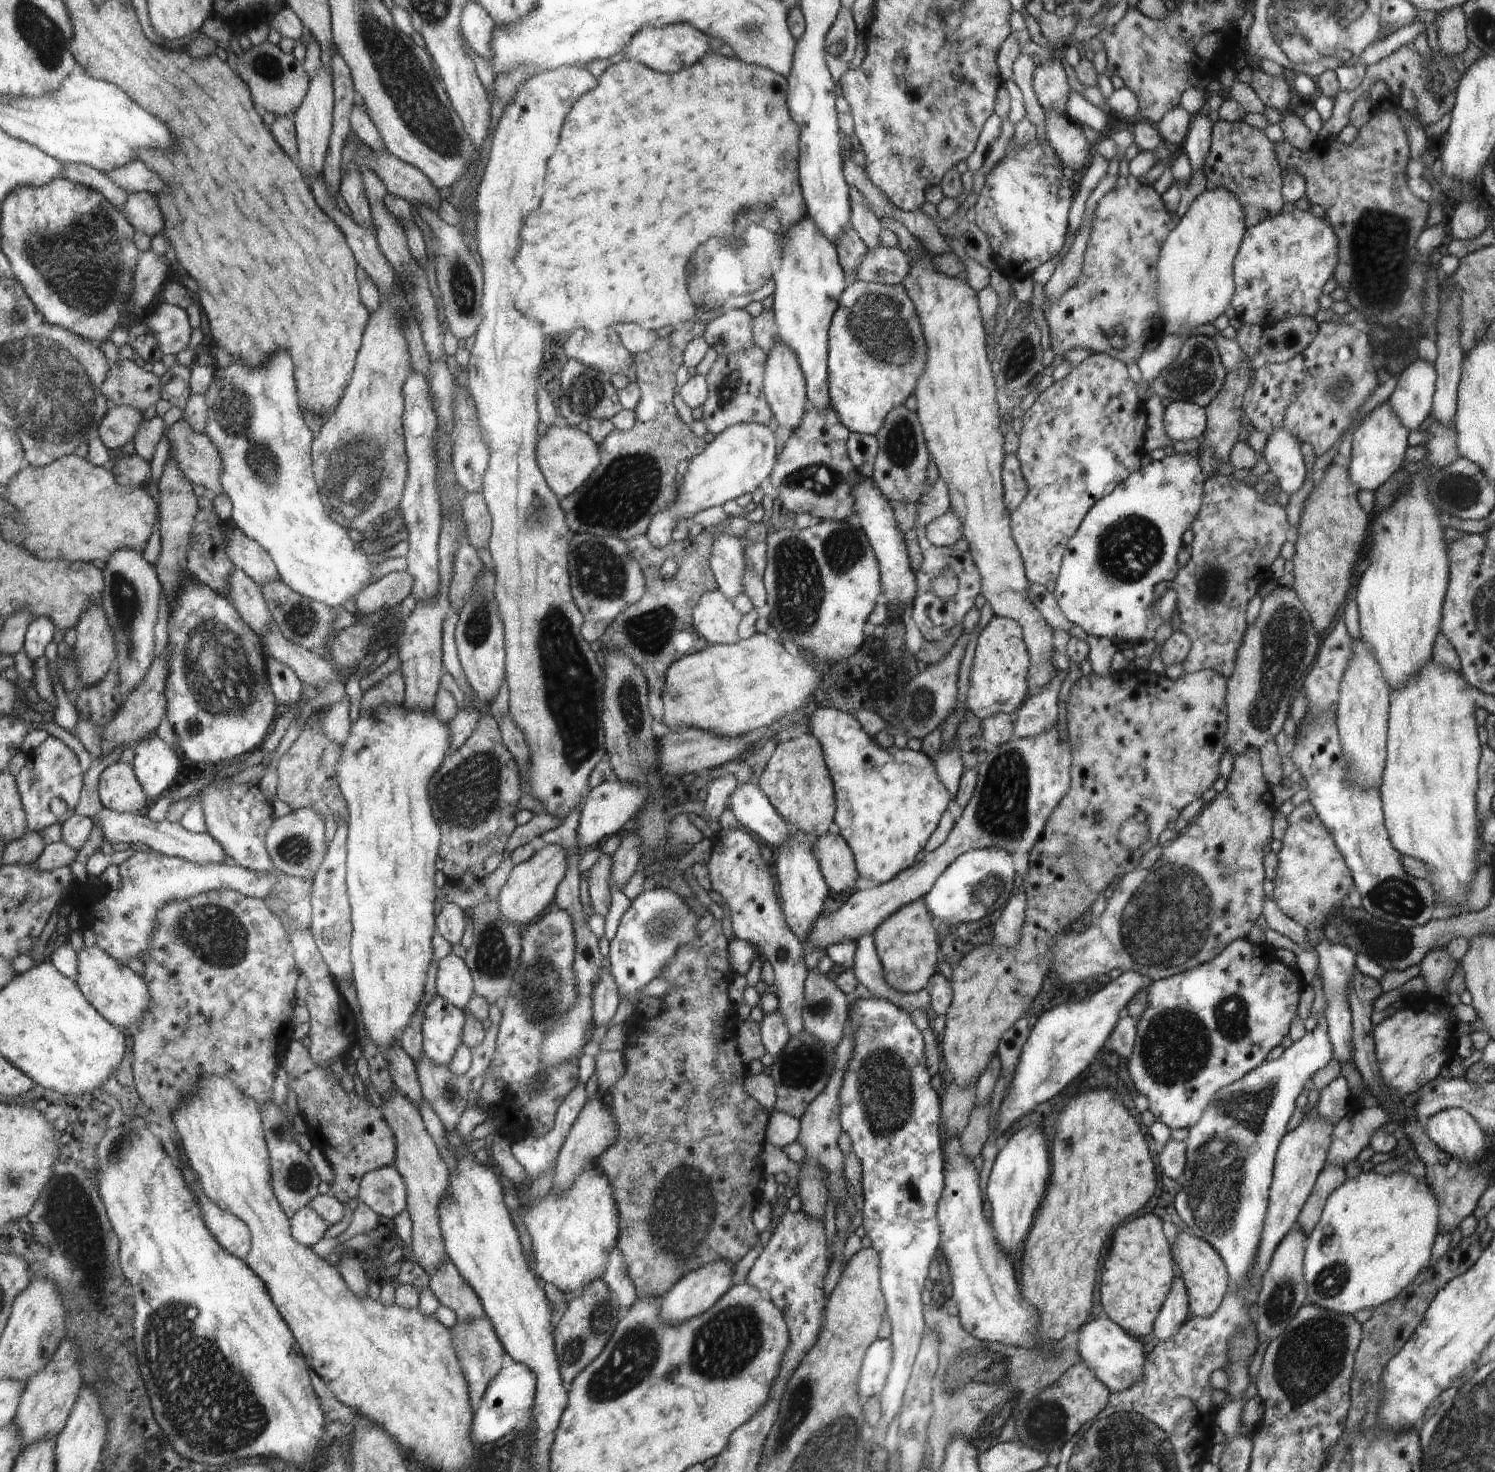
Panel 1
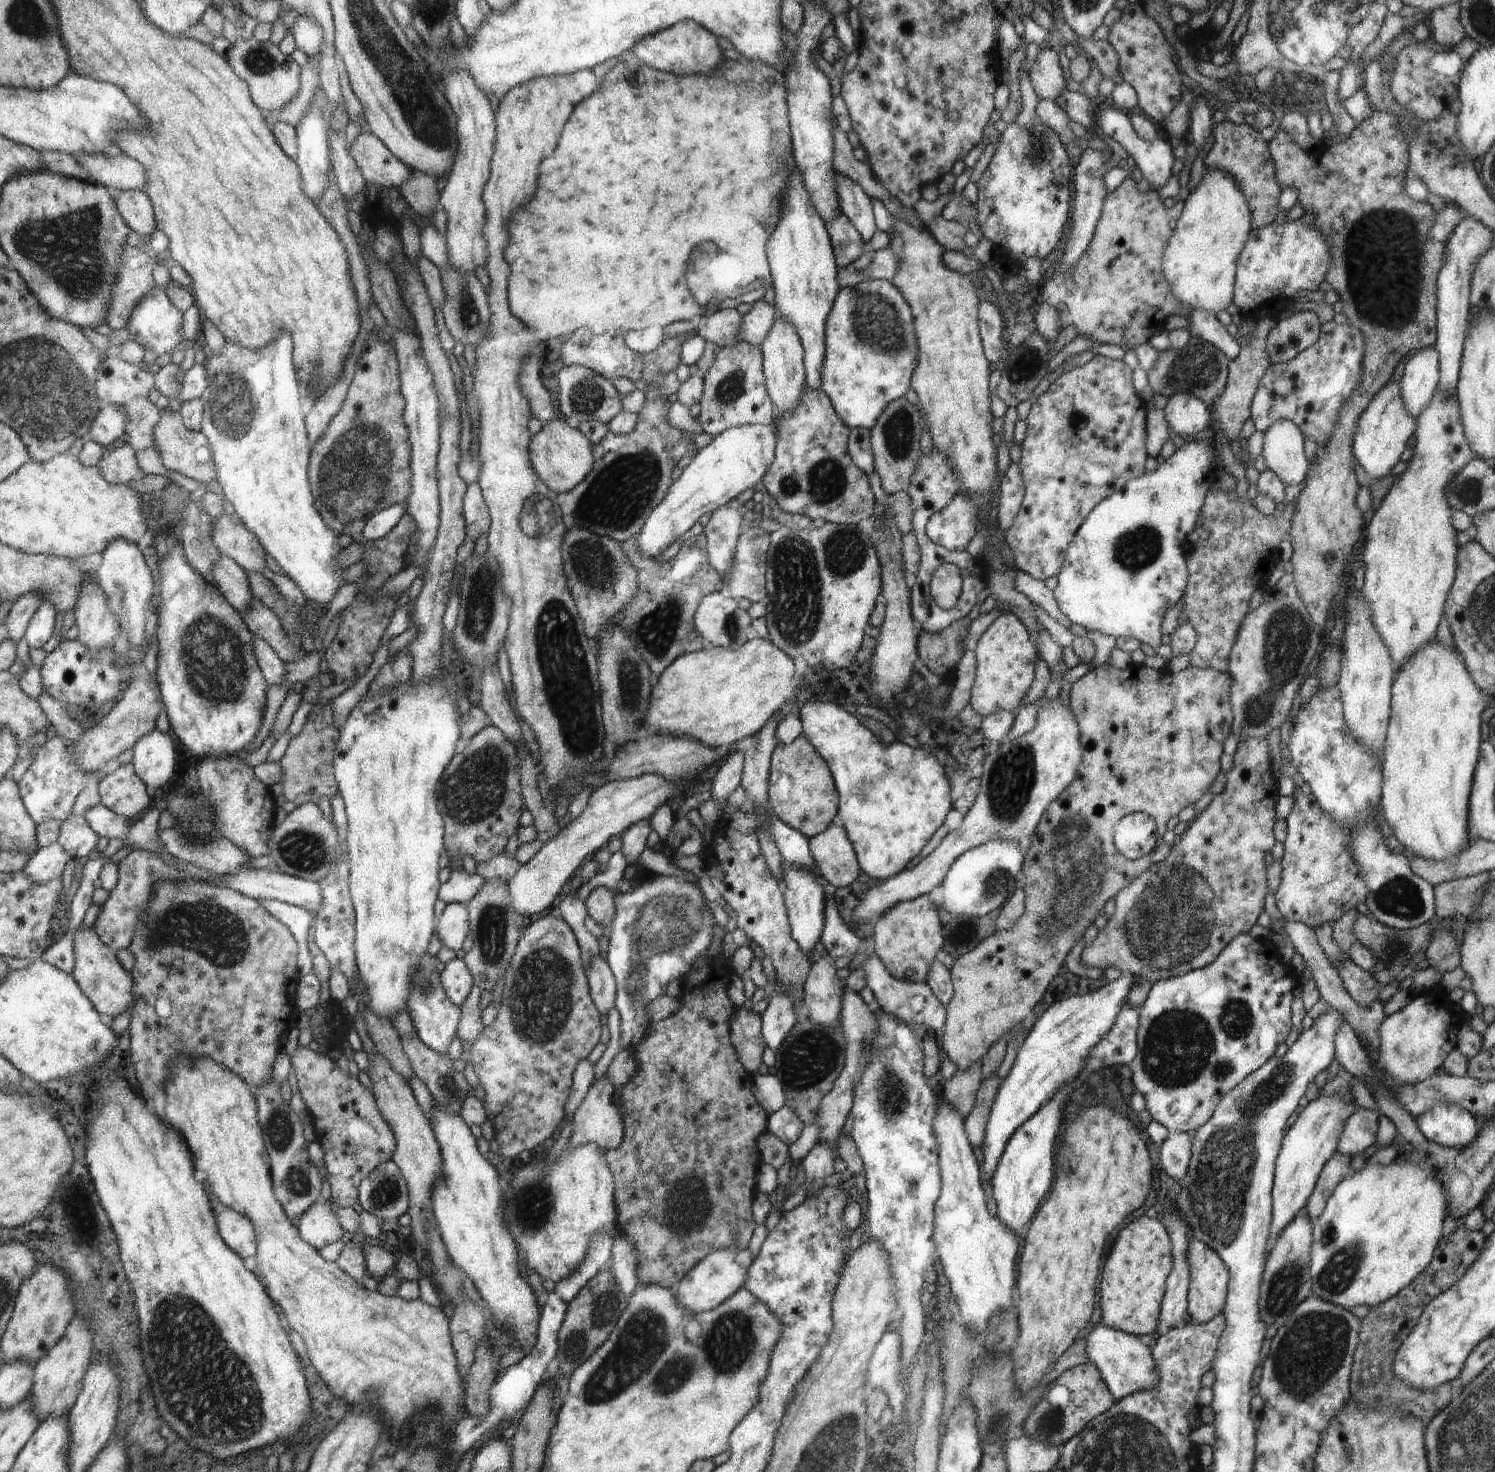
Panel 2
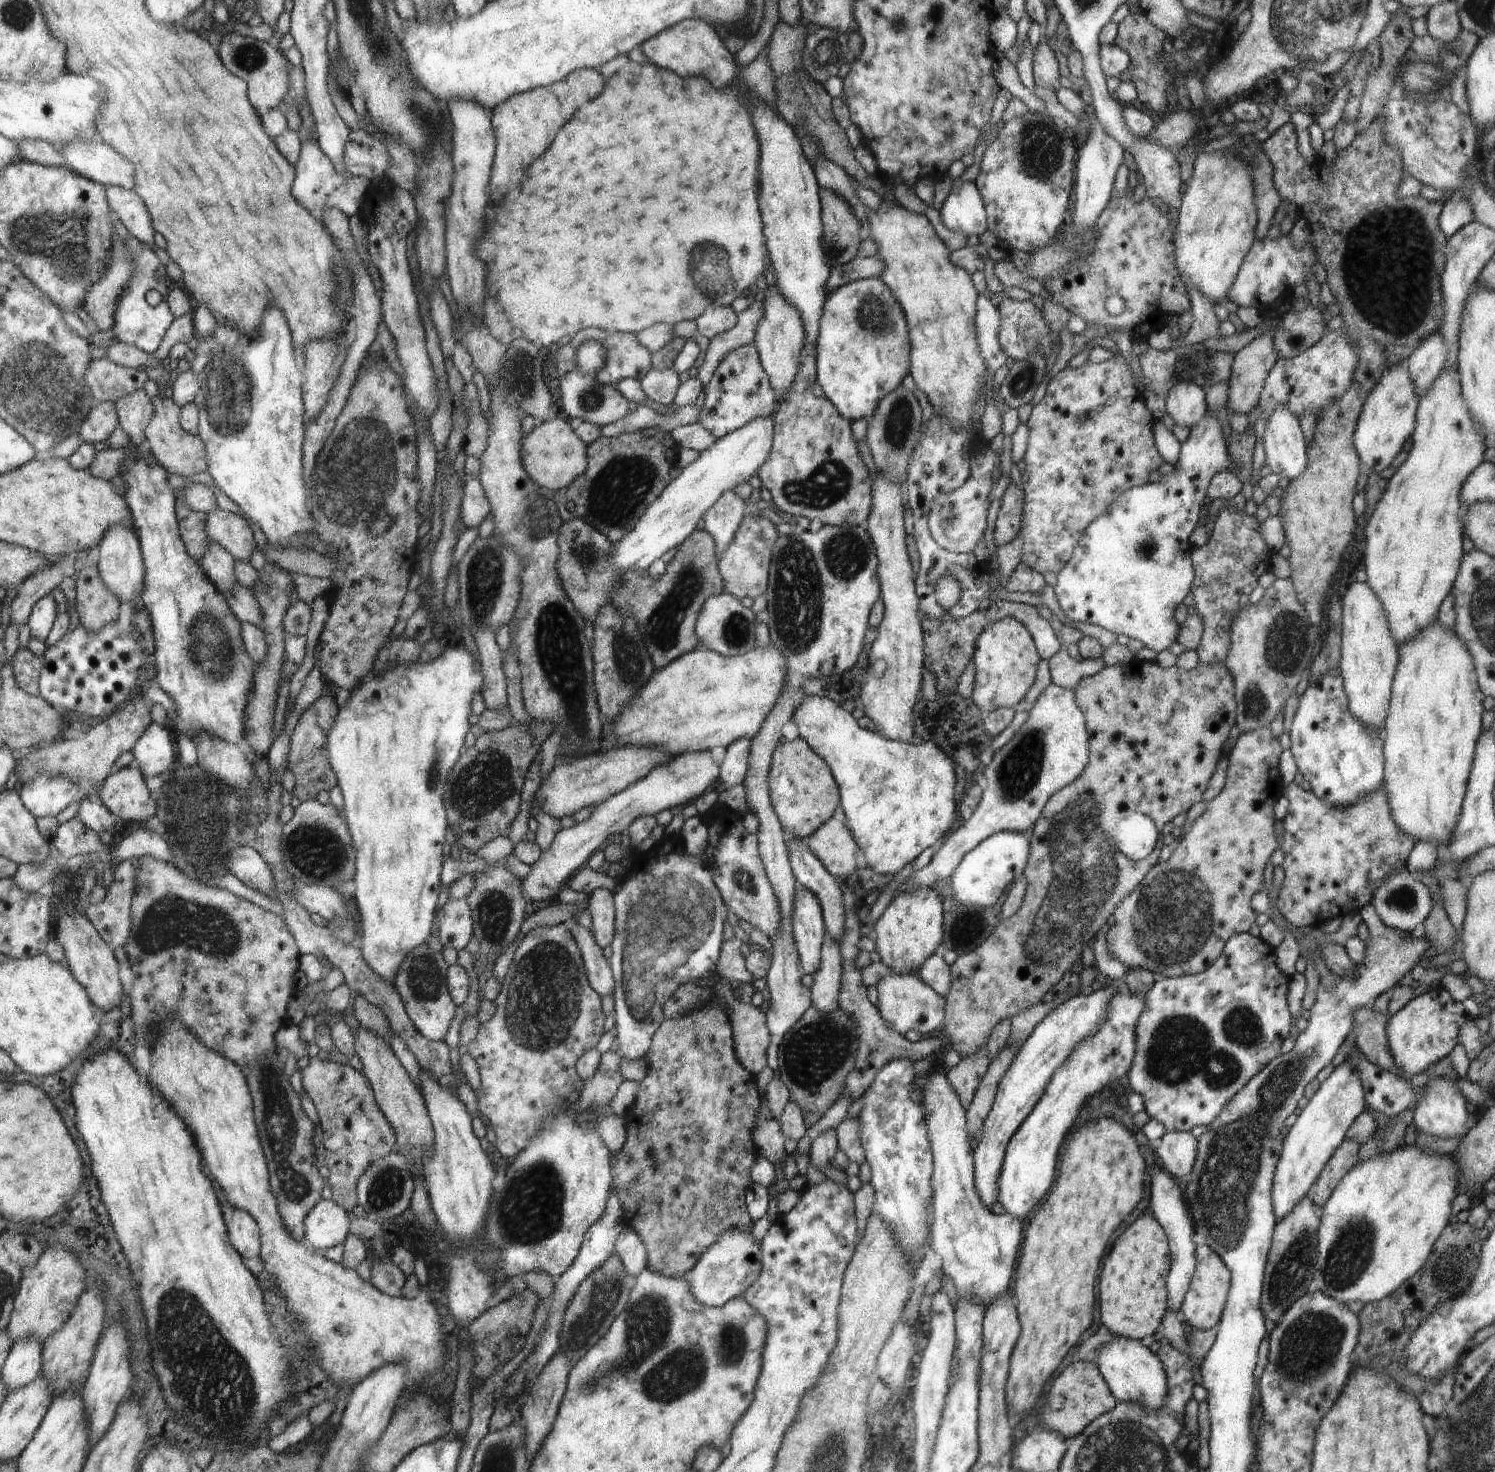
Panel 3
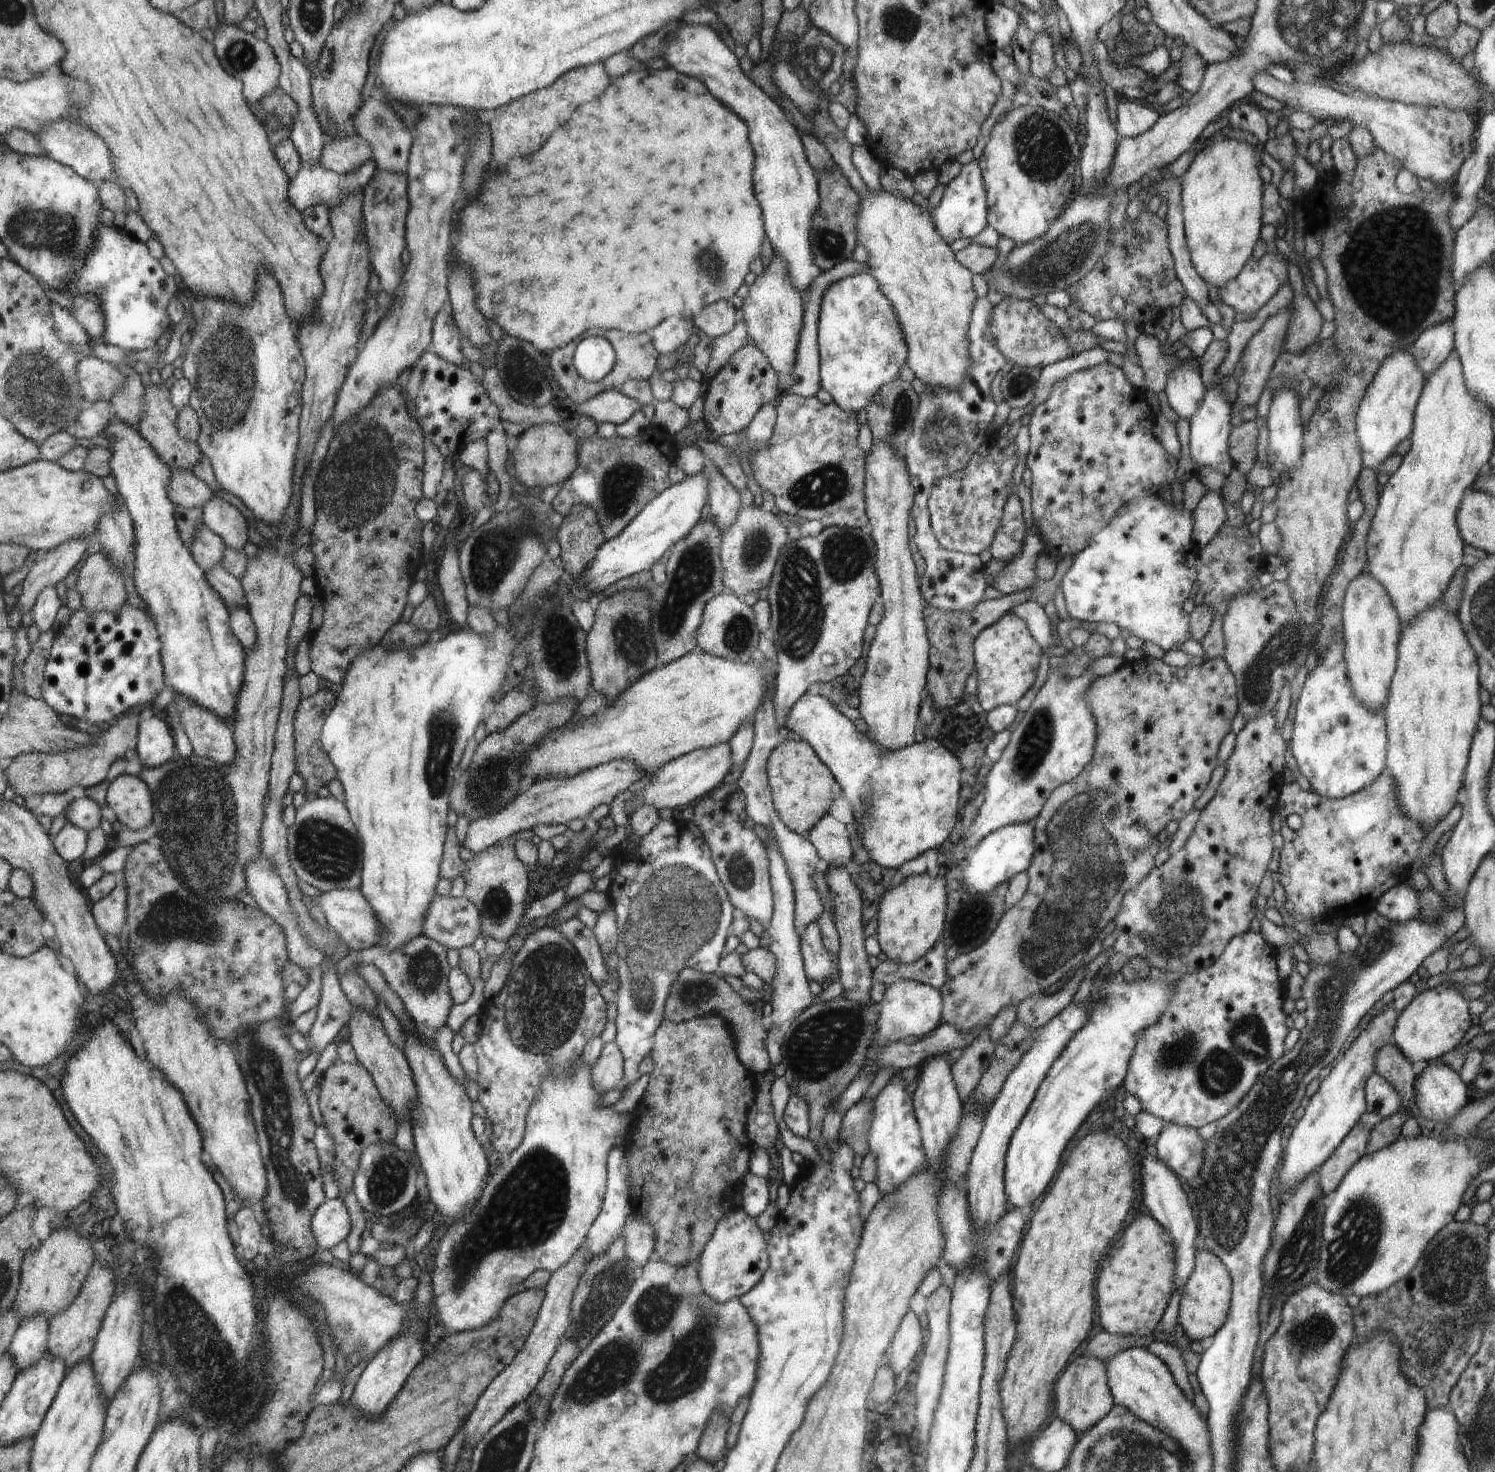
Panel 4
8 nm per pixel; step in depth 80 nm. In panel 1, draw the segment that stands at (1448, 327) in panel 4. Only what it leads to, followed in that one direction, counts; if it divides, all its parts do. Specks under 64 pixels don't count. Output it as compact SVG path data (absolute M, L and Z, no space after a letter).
M1419 358L1400 373L1388 401L1409 432L1422 429L1428 420L1436 381L1435 364Z

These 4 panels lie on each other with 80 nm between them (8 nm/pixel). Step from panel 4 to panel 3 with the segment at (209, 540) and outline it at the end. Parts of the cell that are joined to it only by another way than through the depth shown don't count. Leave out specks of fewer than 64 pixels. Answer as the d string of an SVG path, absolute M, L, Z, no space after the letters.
M210 540L210 550L200 563L210 581L222 594L226 593L226 596L238 582L234 574L234 561L235 559L218 542Z

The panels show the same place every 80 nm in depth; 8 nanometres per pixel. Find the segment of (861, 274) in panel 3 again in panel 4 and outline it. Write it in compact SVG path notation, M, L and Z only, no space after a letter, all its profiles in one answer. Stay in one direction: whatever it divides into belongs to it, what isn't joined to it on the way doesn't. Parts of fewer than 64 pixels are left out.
M848 259L829 268L828 270L821 271L817 276L814 283L810 283L809 287L804 291L804 324L798 337L798 346L796 347L796 360L791 370L792 385L789 386L789 391L795 395L810 398L816 397L816 393L821 388L821 376L819 374L819 348L817 345L817 322L819 313L817 308L820 307L824 291L834 282L841 278L852 276L853 274L865 272L866 264L860 264Z

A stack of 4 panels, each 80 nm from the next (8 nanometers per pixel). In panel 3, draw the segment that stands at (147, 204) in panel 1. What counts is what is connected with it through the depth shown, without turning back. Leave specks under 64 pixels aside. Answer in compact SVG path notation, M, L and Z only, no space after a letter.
M112 186L109 190L114 211L123 221L123 225L131 231L135 238L156 250L157 232L144 198L136 190L128 190L122 186Z

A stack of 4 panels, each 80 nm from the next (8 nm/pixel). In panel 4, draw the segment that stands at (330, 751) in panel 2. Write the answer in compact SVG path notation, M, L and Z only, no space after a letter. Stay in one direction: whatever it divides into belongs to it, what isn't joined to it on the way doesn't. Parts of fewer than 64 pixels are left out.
M321 686L320 690L313 696L304 697L297 708L294 719L294 736L295 736L295 761L297 772L302 775L306 781L308 795L316 796L318 789L322 786L328 786L332 780L337 778L338 772L333 761L330 760L320 742L322 730L326 718L332 714L333 707L336 706L336 695L330 689Z

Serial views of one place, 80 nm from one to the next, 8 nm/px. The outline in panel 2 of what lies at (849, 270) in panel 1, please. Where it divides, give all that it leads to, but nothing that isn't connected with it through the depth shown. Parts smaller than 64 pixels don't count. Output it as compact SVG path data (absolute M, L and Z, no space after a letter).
M840 212L829 221L825 221L825 227L829 231L838 269L845 268L862 256L865 242L844 213Z

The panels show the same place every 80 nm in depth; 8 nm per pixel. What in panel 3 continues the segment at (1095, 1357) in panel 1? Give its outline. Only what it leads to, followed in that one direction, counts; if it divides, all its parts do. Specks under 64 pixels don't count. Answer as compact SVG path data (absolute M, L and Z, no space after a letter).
M1114 1335L1114 1340L1110 1340L1100 1348L1096 1364L1118 1400L1138 1403L1148 1412L1156 1412L1162 1408L1162 1404L1166 1404L1168 1396L1166 1371L1156 1353L1144 1346L1140 1340Z

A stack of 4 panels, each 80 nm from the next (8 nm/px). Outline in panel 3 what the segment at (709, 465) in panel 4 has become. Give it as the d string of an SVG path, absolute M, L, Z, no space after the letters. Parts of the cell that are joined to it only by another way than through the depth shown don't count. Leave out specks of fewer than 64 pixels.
M726 492L704 515L704 528L716 542L716 556L724 554L733 542L744 516L745 502L736 492Z

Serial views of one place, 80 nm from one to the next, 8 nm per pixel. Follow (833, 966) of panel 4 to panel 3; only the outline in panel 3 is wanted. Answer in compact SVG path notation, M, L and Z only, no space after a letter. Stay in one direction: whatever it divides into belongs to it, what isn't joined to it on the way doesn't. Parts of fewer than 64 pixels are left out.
M798 885L792 912L792 938L802 973L813 976L820 971L821 948L827 934L821 900L812 889Z

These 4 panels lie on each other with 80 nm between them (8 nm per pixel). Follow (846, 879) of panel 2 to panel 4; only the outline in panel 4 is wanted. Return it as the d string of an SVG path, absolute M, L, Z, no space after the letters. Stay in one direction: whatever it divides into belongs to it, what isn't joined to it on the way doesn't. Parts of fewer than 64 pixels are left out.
M826 813L808 832L824 865L846 865L853 858L848 826Z

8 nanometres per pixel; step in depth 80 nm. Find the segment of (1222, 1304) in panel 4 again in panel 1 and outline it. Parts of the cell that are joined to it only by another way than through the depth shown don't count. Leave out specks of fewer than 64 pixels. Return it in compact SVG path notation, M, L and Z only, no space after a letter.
M1187 1229L1179 1233L1175 1242L1171 1244L1171 1254L1174 1263L1178 1265L1179 1275L1187 1288L1190 1312L1192 1312L1194 1317L1209 1317L1216 1312L1216 1309L1223 1301L1224 1295L1229 1292L1229 1276L1226 1265L1220 1255L1204 1239L1195 1237Z

